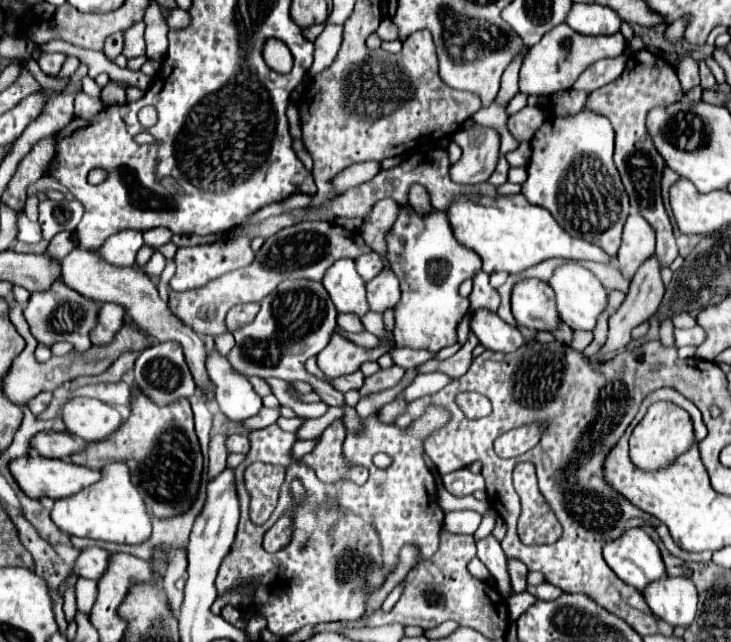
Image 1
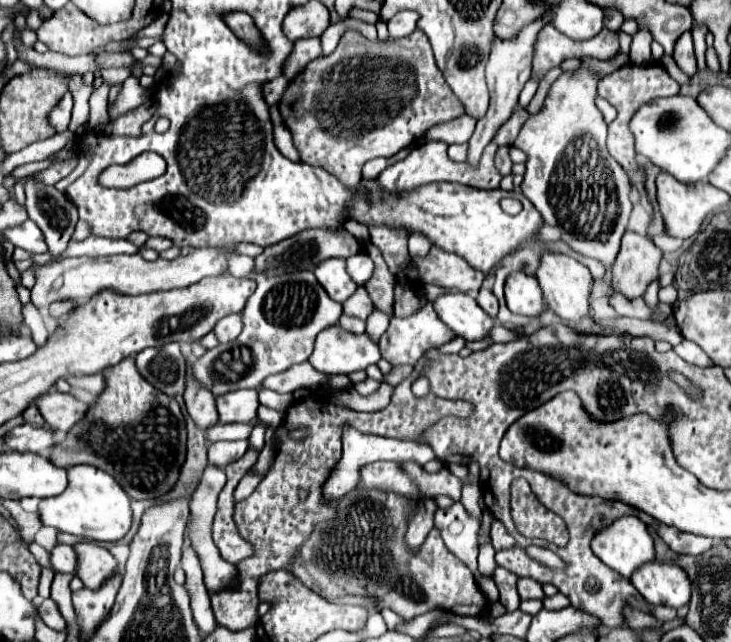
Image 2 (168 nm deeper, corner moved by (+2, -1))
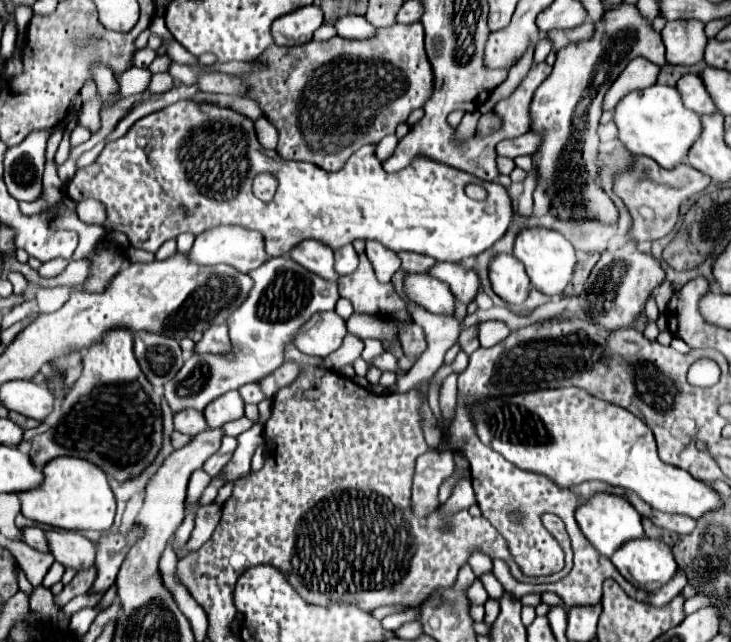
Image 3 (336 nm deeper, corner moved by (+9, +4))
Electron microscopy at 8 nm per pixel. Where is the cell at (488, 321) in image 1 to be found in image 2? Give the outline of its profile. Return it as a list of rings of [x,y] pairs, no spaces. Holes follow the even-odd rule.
[[[451,291],[435,299],[435,311],[445,325],[449,325],[465,341],[491,341],[489,331],[495,325],[473,297]]]

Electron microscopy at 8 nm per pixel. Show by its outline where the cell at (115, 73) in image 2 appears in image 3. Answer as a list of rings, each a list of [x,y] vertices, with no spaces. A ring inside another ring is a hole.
[[[96,96],[94,100],[88,100],[88,102],[82,106],[80,116],[78,116],[78,124],[84,126],[84,128],[88,128],[92,134],[98,132],[98,128],[100,128],[100,116],[98,116],[100,106],[102,106],[102,102],[100,102],[100,98]]]

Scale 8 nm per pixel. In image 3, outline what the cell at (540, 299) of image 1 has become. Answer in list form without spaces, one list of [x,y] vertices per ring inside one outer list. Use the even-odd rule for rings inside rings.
[[[498,254],[488,264],[488,276],[492,290],[508,304],[522,304],[530,292],[530,282],[522,262],[512,254]]]

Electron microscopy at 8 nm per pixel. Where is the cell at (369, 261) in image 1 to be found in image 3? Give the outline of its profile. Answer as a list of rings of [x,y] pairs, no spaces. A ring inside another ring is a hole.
[[[346,244],[346,246],[342,246],[342,248],[338,248],[336,252],[334,252],[334,270],[342,276],[342,274],[350,274],[350,272],[354,272],[356,270],[356,266],[358,266],[358,254],[356,254],[356,250],[352,248],[352,244]]]

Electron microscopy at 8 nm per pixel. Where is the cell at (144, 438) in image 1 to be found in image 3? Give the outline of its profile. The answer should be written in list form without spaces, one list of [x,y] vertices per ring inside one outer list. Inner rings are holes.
[[[126,328],[106,332],[106,340],[88,348],[82,360],[82,376],[62,402],[60,422],[30,440],[30,460],[42,470],[52,458],[76,456],[100,466],[108,478],[124,482],[138,476],[162,446],[162,398],[142,374],[132,350],[132,332]]]

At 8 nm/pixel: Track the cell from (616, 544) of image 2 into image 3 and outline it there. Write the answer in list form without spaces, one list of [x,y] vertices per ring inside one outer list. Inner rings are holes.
[[[596,492],[590,500],[586,500],[582,506],[576,508],[576,522],[580,526],[580,530],[584,532],[584,536],[590,540],[590,544],[604,556],[612,556],[624,542],[632,540],[632,538],[640,538],[644,536],[642,524],[640,524],[640,514],[632,508],[632,504],[622,498],[622,496],[614,496],[614,494],[602,494]]]

